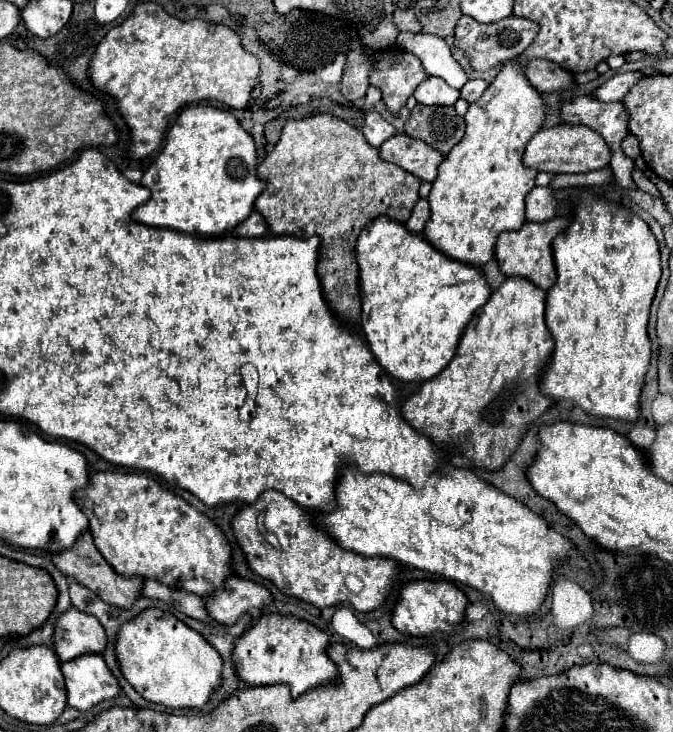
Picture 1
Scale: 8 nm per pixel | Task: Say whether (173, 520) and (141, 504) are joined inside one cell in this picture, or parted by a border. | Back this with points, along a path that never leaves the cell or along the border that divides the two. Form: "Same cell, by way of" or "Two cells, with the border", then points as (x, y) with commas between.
Same cell, by way of (169, 518)

